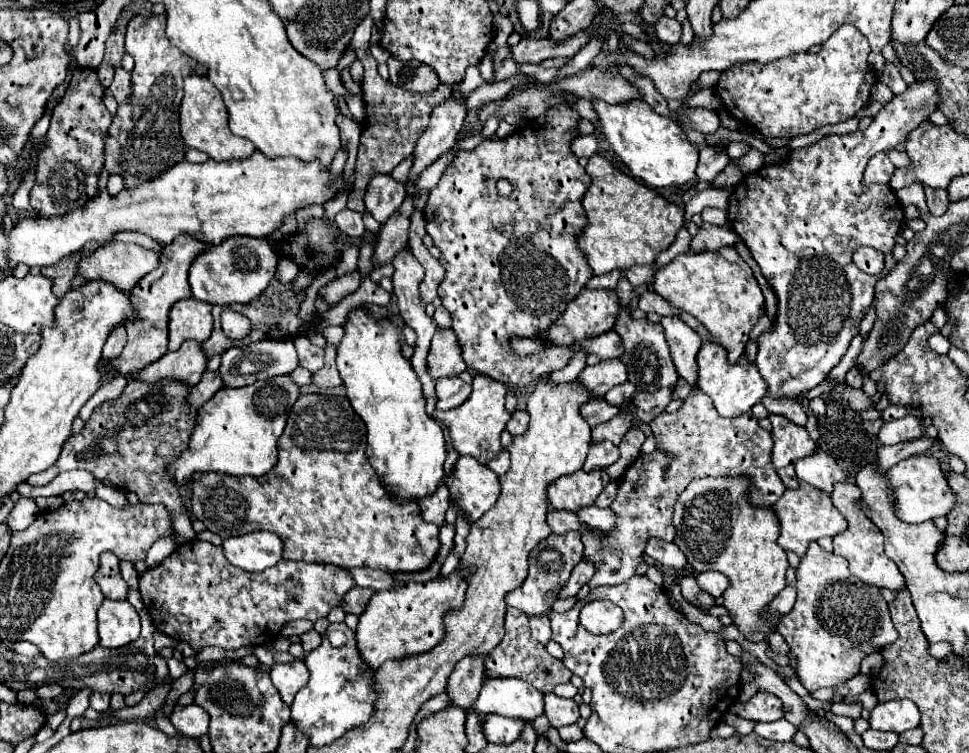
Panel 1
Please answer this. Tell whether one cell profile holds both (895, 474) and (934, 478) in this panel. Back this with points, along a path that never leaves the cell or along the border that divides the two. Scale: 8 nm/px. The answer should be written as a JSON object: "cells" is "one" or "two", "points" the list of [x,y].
{"cells":"one","points":[[915,474]]}

